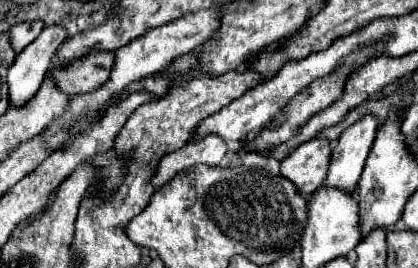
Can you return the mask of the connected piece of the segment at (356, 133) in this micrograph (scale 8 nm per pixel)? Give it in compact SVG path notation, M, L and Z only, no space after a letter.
M365 114L361 120L351 124L339 136L339 140L335 140L329 174L325 180L327 186L335 186L343 190L357 188L367 154L377 134L377 126L379 120L373 114Z

